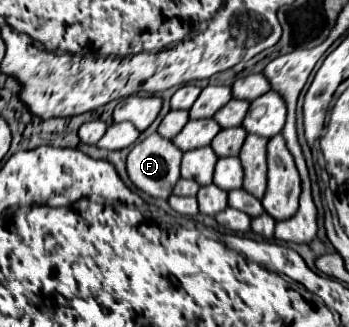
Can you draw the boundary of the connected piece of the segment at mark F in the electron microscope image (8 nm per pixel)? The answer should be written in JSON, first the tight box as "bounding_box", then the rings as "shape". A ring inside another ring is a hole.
{"bounding_box":[127,133,181,199],"shape":[[[157,133],[149,135],[147,139],[135,143],[135,147],[131,149],[131,153],[127,155],[127,175],[131,179],[131,183],[141,189],[143,193],[155,197],[155,199],[169,199],[171,189],[175,187],[175,183],[179,181],[179,165],[181,165],[181,151],[163,137],[157,137]]]}

